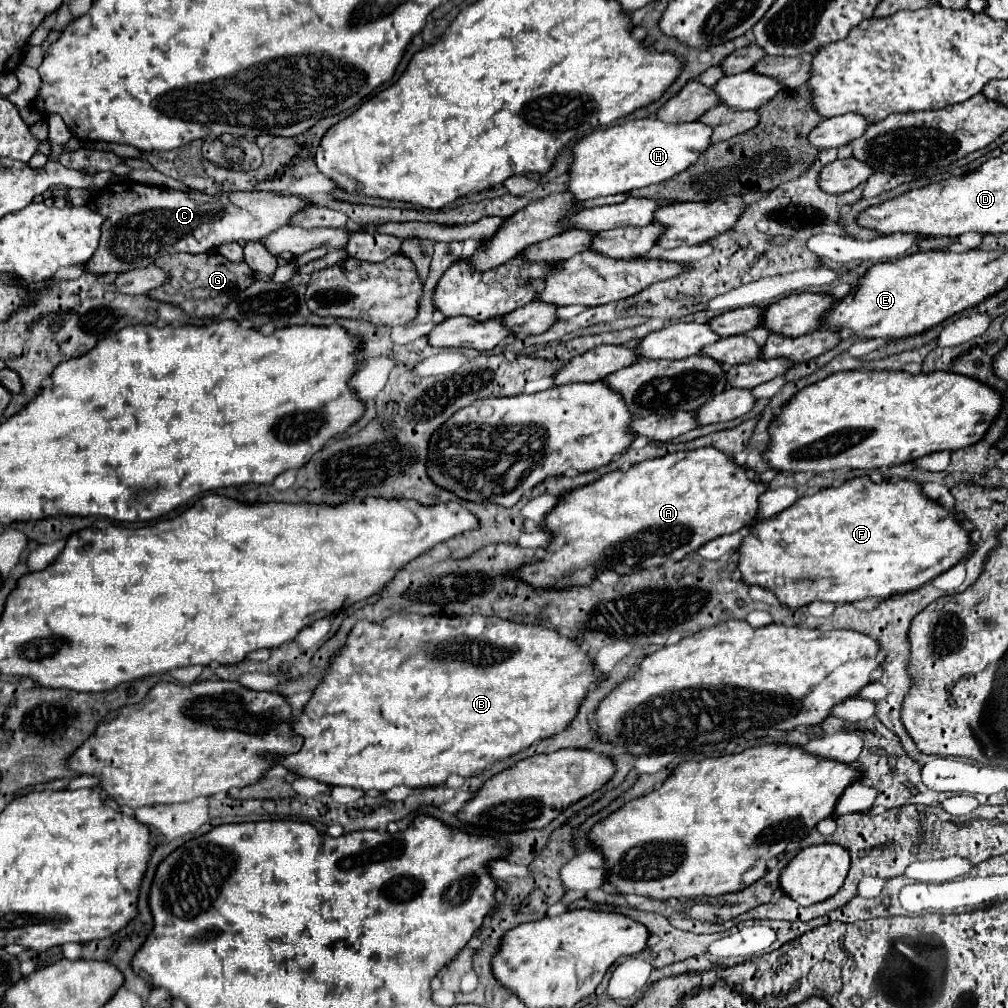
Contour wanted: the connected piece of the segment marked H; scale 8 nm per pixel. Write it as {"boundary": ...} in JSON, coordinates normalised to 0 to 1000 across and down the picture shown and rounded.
{"boundary":[[[650,116],[620,120],[602,128],[588,130],[568,144],[568,162],[564,166],[563,189],[572,199],[622,191],[626,188],[656,182],[684,164],[705,144],[707,126],[693,120],[688,122],[658,122]]]}

